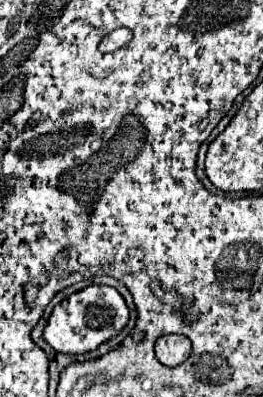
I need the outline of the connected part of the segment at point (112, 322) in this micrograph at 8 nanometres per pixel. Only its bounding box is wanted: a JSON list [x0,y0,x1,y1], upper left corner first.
[43,286,129,354]

